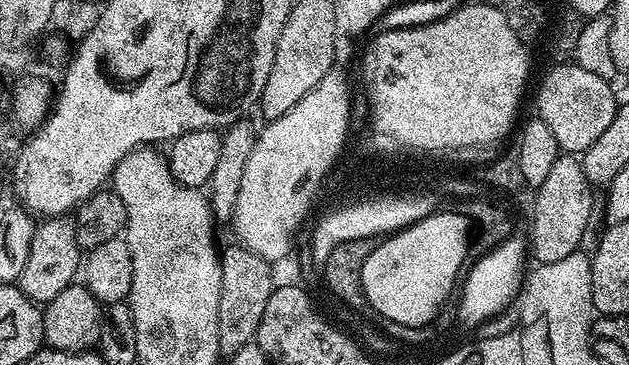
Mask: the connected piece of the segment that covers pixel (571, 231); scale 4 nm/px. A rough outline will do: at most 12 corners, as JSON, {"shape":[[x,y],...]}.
{"shape":[[559,154],[536,189],[528,247],[539,264],[581,248],[595,188]]}

